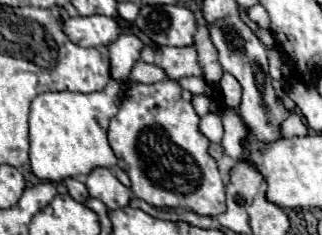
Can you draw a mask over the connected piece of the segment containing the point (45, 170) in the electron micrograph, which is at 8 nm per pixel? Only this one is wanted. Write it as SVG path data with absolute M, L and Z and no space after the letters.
M111 78L103 92L45 92L39 94L29 112L29 160L37 178L61 182L65 178L87 176L93 168L113 168L117 156L107 142L109 120L117 114L121 86Z

